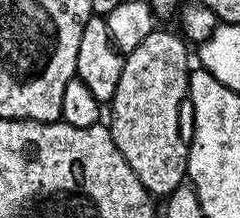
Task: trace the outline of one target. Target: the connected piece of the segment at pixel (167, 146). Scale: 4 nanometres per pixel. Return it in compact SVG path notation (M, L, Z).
M155 28L135 50L125 55L116 96L108 103L112 140L151 196L171 194L188 178L188 142L184 134L182 138L182 110L184 114L192 63L186 49L181 33Z

